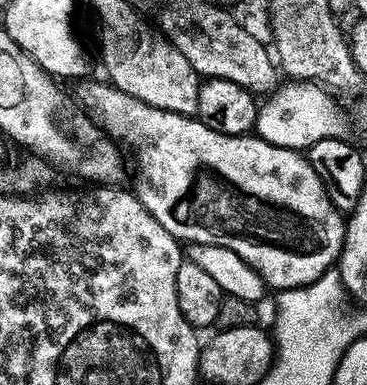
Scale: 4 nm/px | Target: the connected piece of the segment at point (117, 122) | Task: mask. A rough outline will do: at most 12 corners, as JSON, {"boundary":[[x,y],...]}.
{"boundary":[[76,84],[141,147],[135,194],[277,291],[336,264],[346,216],[300,150]]}

